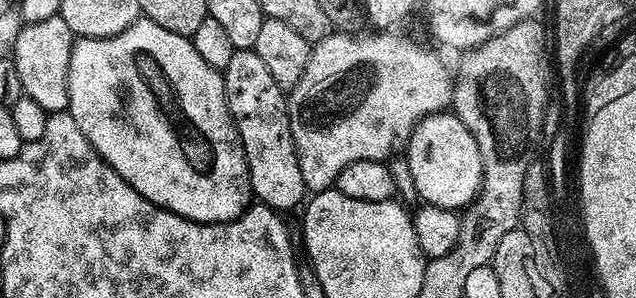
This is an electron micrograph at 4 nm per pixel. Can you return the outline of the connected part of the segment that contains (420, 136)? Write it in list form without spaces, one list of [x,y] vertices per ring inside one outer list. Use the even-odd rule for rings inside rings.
[[[452,112],[432,114],[416,126],[406,144],[406,161],[419,197],[429,206],[463,211],[476,201],[484,184],[478,140]]]

